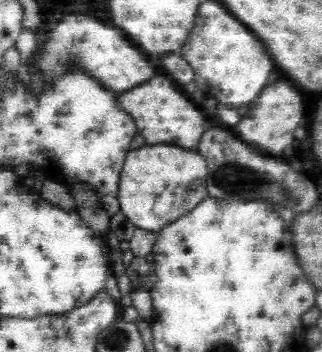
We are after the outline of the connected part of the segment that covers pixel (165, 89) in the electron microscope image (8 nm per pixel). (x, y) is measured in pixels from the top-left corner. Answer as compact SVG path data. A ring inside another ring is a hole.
M154 76L152 80L146 80L144 84L120 94L119 107L124 108L124 112L136 120L136 130L148 146L172 144L180 148L194 148L206 124L206 116L188 100L188 96L178 92L174 82L162 76Z

